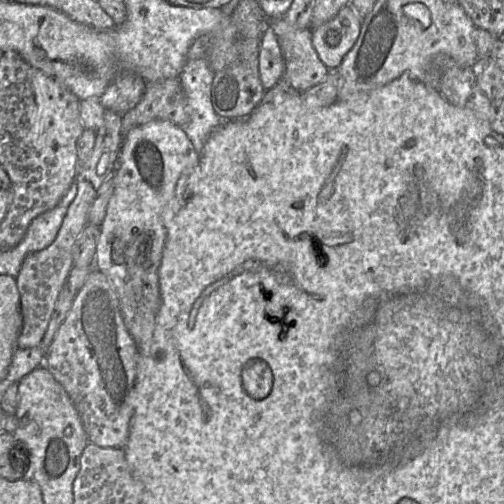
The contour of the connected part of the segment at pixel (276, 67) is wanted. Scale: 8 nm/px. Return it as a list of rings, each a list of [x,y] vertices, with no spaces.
[[[266,26],[263,32],[259,56],[259,76],[265,90],[271,89],[282,77],[284,60],[277,36],[271,27]]]

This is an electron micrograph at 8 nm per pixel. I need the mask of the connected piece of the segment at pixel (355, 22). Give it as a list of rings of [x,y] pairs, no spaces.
[[[347,4],[329,21],[311,27],[312,44],[328,69],[337,69],[345,54],[355,44],[361,23],[351,4]]]

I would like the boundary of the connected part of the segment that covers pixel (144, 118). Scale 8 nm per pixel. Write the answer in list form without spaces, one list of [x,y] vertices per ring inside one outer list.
[[[179,78],[146,83],[139,103],[122,116],[123,138],[132,128],[152,120],[169,120],[180,127],[189,121],[187,98]]]

